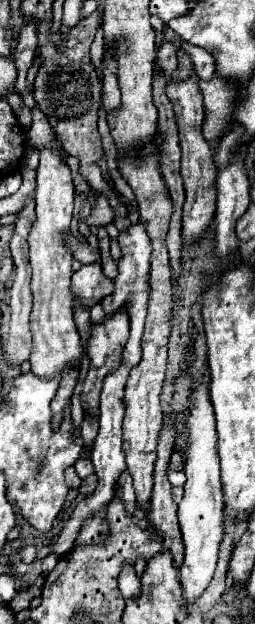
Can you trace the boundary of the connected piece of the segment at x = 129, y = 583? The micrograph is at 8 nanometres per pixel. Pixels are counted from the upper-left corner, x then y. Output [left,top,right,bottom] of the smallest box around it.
[119,562,141,600]

